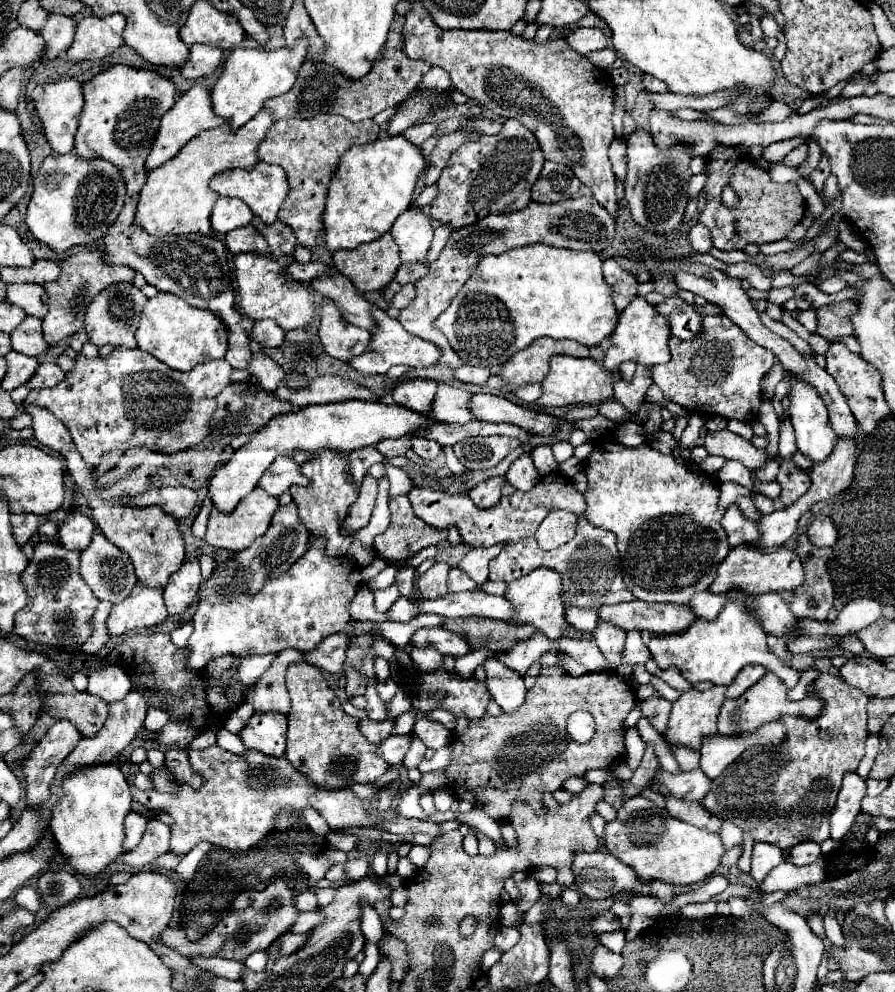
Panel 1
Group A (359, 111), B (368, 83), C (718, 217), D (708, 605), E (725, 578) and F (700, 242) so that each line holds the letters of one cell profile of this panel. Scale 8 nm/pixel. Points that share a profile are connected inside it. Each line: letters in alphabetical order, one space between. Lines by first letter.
A B
C
D
E
F

